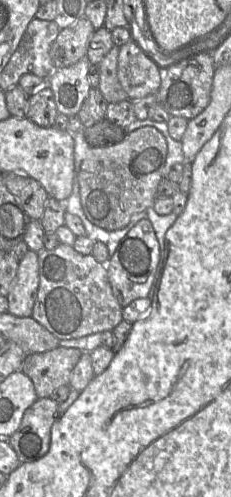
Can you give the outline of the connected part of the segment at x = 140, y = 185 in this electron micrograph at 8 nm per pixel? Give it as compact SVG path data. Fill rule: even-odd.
M152 126L137 128L116 144L90 147L78 176L81 206L88 220L104 230L115 231L126 227L133 214L151 207L167 153L164 135Z

